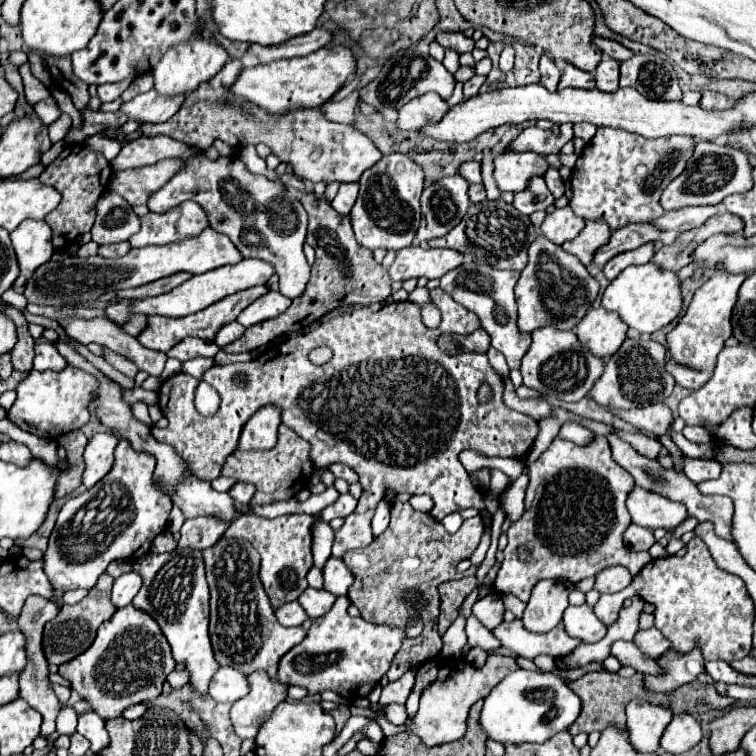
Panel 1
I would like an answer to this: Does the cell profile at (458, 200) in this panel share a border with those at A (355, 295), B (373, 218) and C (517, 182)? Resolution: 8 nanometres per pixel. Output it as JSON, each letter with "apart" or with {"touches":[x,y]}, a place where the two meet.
{"A":"apart","B":{"touches":[421,214]},"C":"apart"}

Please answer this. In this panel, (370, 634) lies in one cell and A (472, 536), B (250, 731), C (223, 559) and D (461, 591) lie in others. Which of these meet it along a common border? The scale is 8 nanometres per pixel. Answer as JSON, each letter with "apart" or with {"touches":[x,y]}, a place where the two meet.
{"A":{"touches":[399,627]},"B":{"touches":[281,682]},"C":{"touches":[288,651]},"D":"apart"}

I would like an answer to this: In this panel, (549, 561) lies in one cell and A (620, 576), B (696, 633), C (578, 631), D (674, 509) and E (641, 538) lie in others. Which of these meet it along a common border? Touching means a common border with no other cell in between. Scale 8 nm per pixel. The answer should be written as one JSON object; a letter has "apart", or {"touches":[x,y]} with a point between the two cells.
{"A":{"touches":[616,565]},"B":{"touches":[642,568]},"C":"apart","D":{"touches":[626,505]},"E":{"touches":[625,542]}}

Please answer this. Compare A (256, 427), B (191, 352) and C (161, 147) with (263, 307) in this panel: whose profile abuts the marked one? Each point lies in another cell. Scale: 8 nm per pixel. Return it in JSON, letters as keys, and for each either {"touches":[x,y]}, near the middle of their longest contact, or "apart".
{"A":"apart","B":"apart","C":{"touches":[284,295]}}

